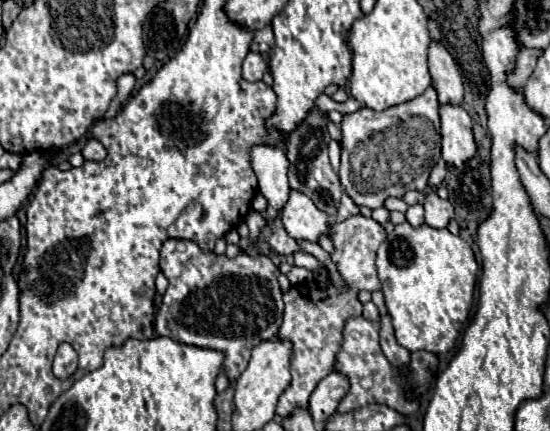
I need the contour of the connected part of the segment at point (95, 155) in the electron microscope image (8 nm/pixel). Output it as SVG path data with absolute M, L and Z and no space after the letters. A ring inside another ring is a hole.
M89 139L87 145L81 149L81 155L83 155L87 161L101 161L101 159L105 159L105 147L101 147L99 141Z

